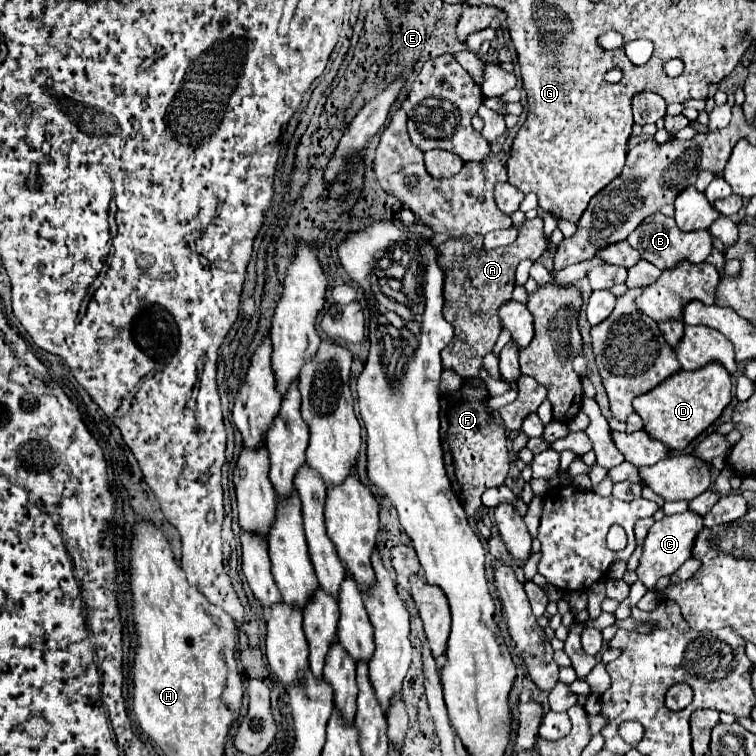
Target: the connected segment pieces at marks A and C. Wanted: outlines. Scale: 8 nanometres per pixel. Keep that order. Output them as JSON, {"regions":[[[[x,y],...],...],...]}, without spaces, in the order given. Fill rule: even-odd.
{"regions":[[[[542,217],[526,219],[524,225],[520,225],[518,239],[508,247],[498,249],[484,249],[484,237],[472,237],[472,241],[454,241],[448,239],[442,243],[440,249],[440,267],[446,273],[444,281],[444,317],[450,321],[456,329],[454,341],[442,351],[442,363],[444,367],[454,369],[464,379],[468,377],[482,377],[488,383],[488,389],[492,395],[502,395],[510,387],[508,383],[494,381],[482,367],[484,355],[492,353],[494,343],[502,331],[500,319],[498,319],[498,307],[506,301],[510,301],[512,291],[516,287],[514,273],[522,259],[536,261],[544,249],[544,231],[542,231]]],[[[690,509],[684,513],[678,513],[678,515],[664,517],[662,521],[656,521],[650,527],[646,541],[644,541],[644,553],[642,553],[640,565],[636,569],[638,581],[642,581],[652,591],[660,577],[666,577],[666,575],[670,577],[674,571],[678,571],[678,567],[682,567],[684,561],[690,559],[692,543],[694,543],[700,529],[702,529],[702,517]]]]}

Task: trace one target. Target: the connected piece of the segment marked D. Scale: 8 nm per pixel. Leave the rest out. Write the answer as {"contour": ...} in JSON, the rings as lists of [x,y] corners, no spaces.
{"contour":[[[710,361],[710,365],[694,371],[678,371],[674,377],[662,381],[652,391],[634,399],[634,411],[644,421],[644,431],[662,441],[670,449],[686,449],[686,445],[696,439],[704,429],[708,429],[722,413],[722,409],[732,399],[732,381],[724,365]]]}

